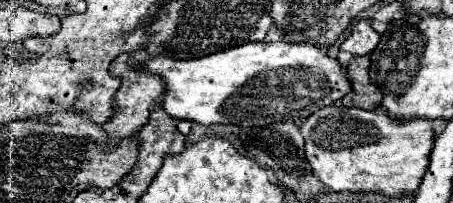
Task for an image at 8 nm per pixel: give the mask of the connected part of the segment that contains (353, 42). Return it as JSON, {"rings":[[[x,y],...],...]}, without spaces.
{"rings":[[[358,21],[346,41],[340,45],[340,51],[348,51],[352,55],[368,55],[376,49],[380,35],[370,27],[368,21]]]}

